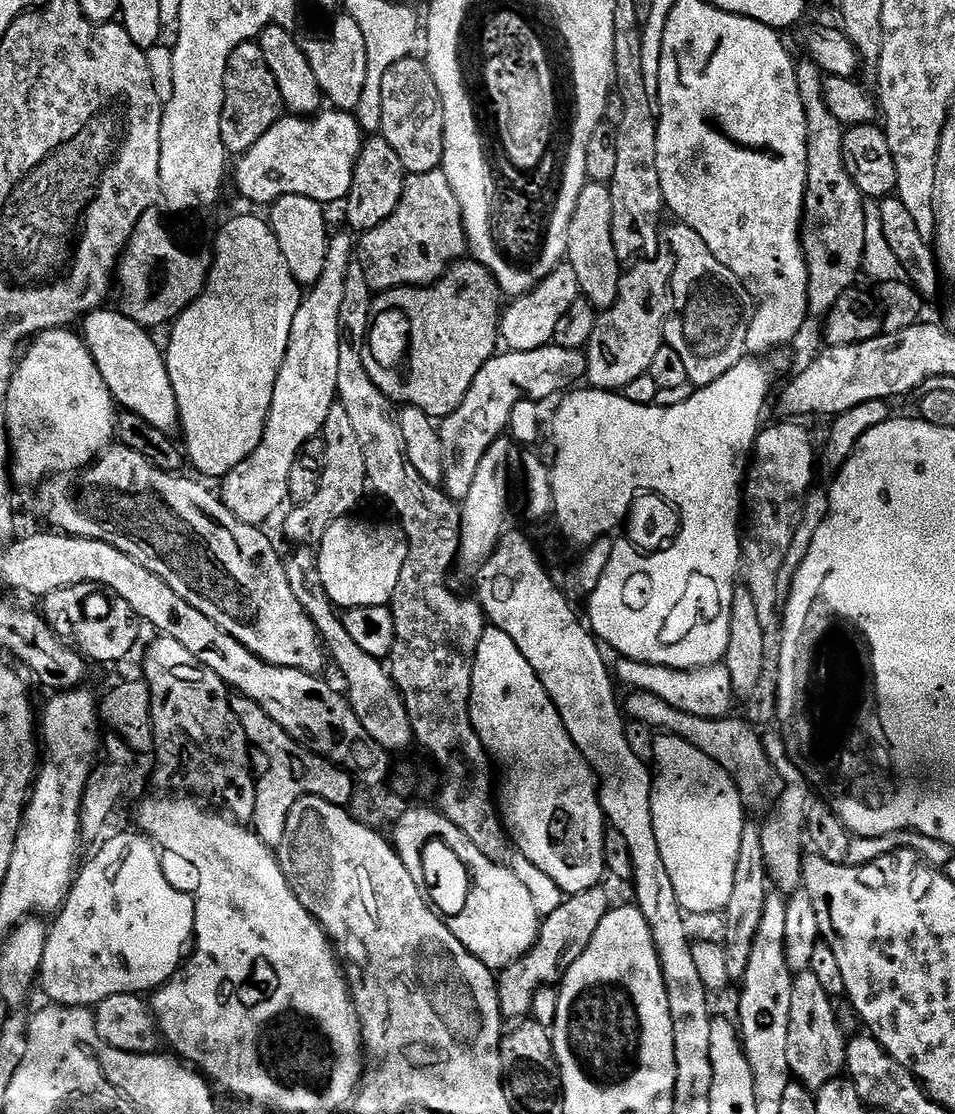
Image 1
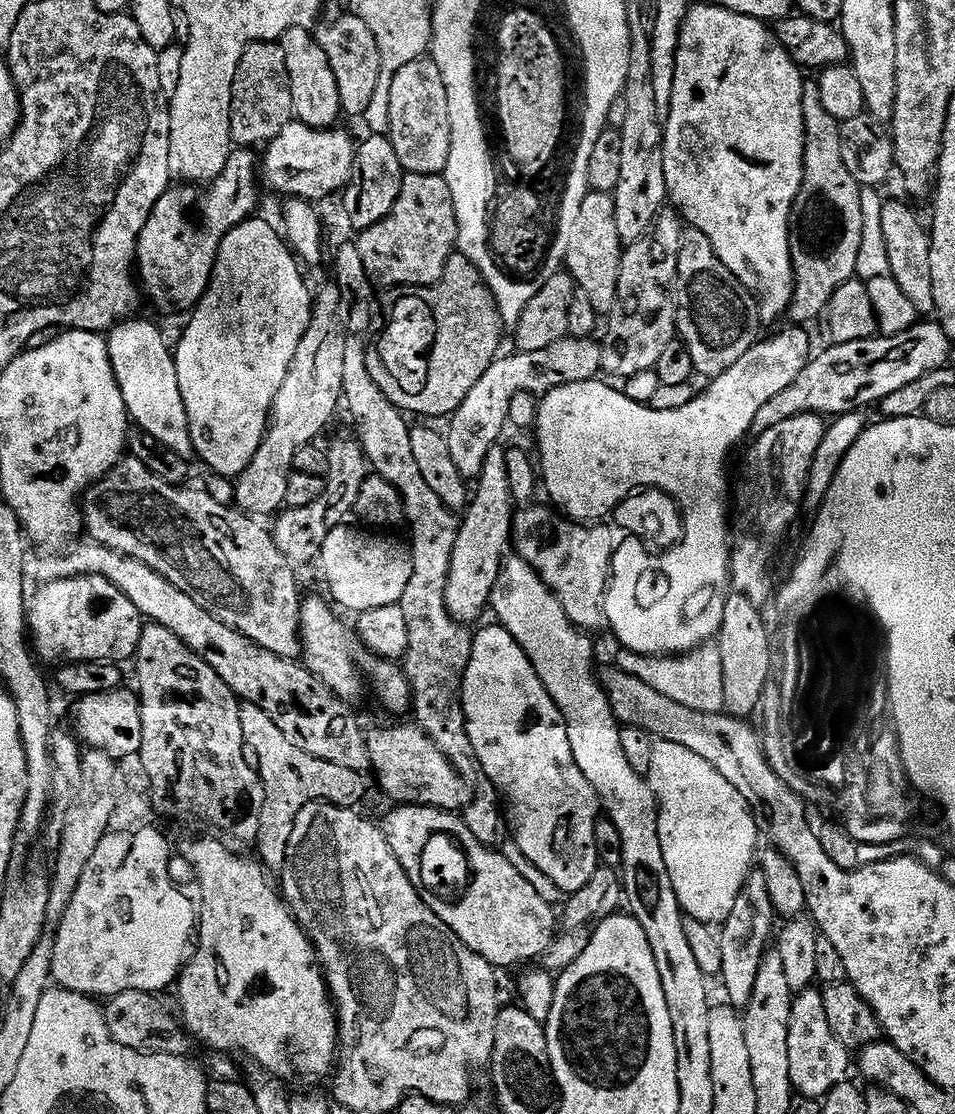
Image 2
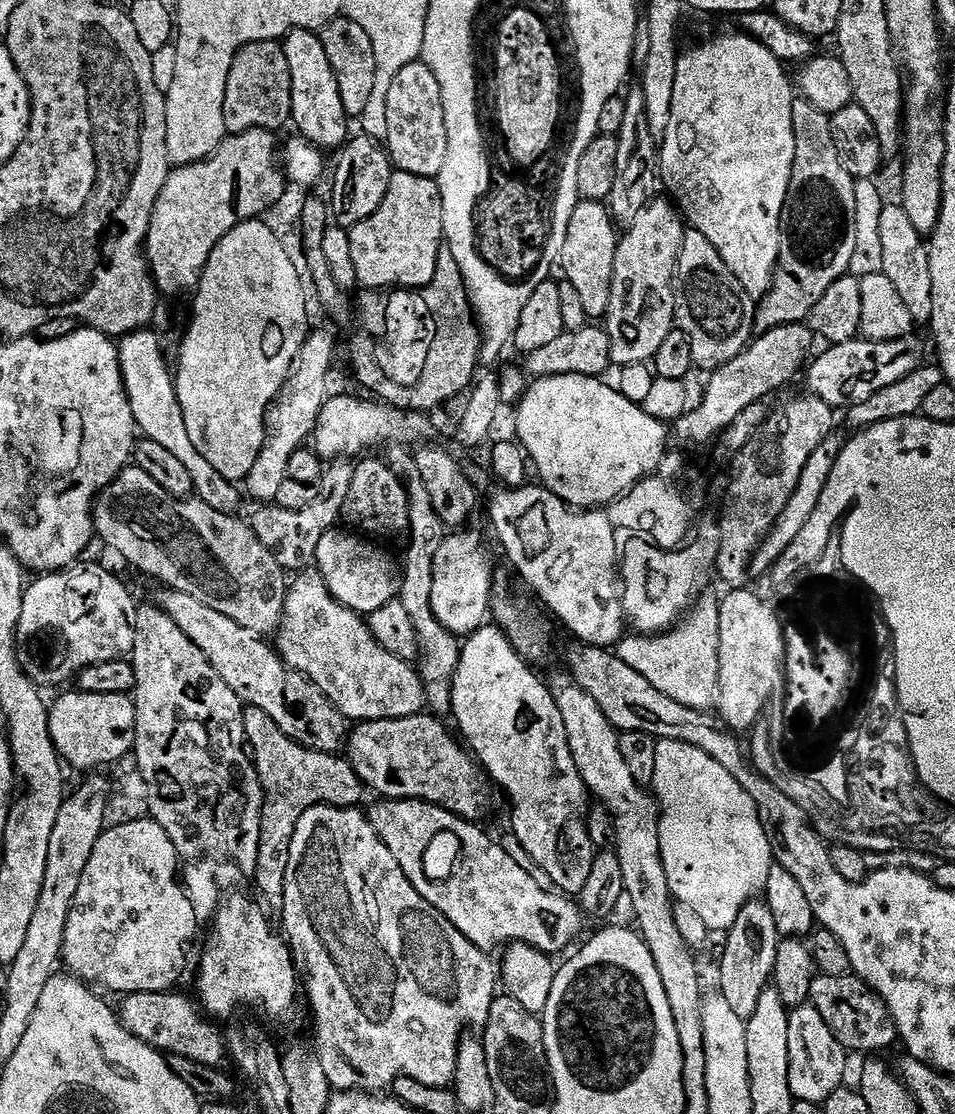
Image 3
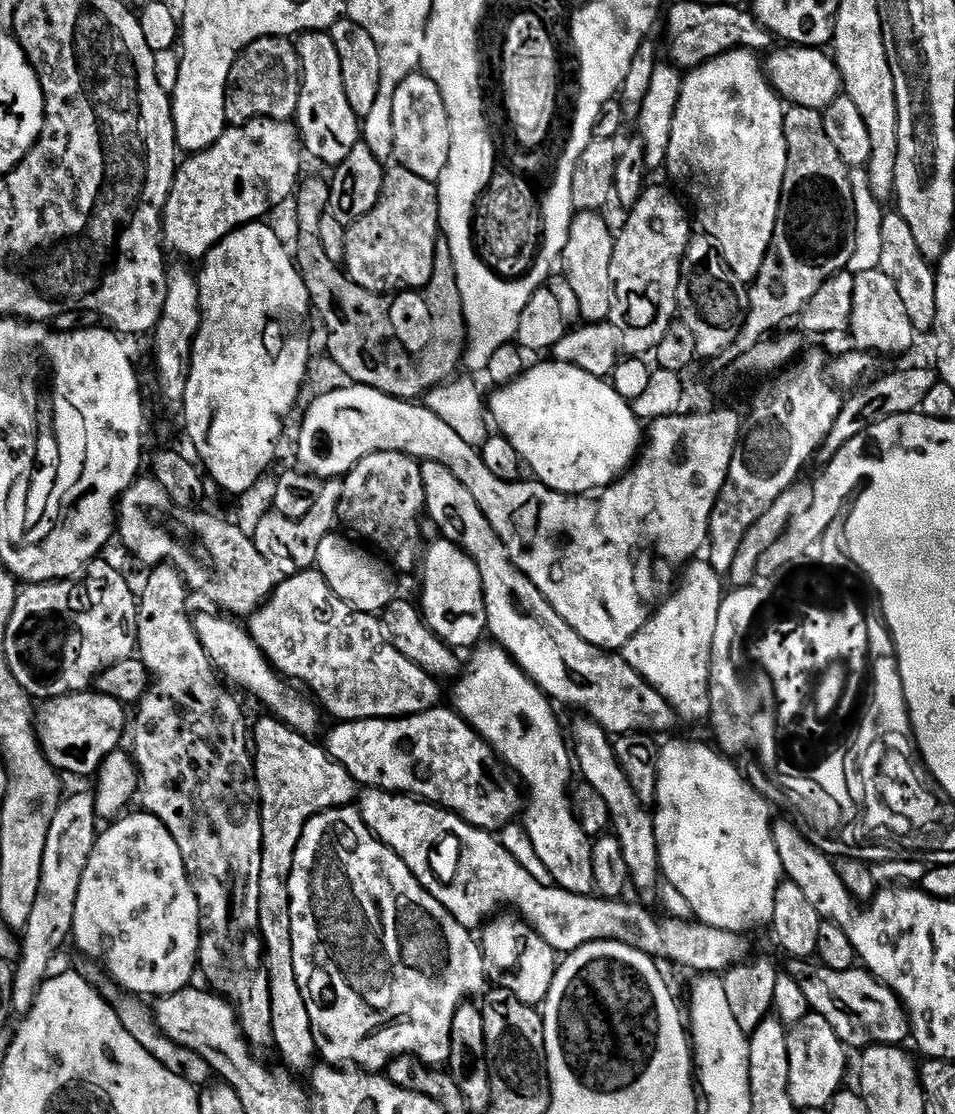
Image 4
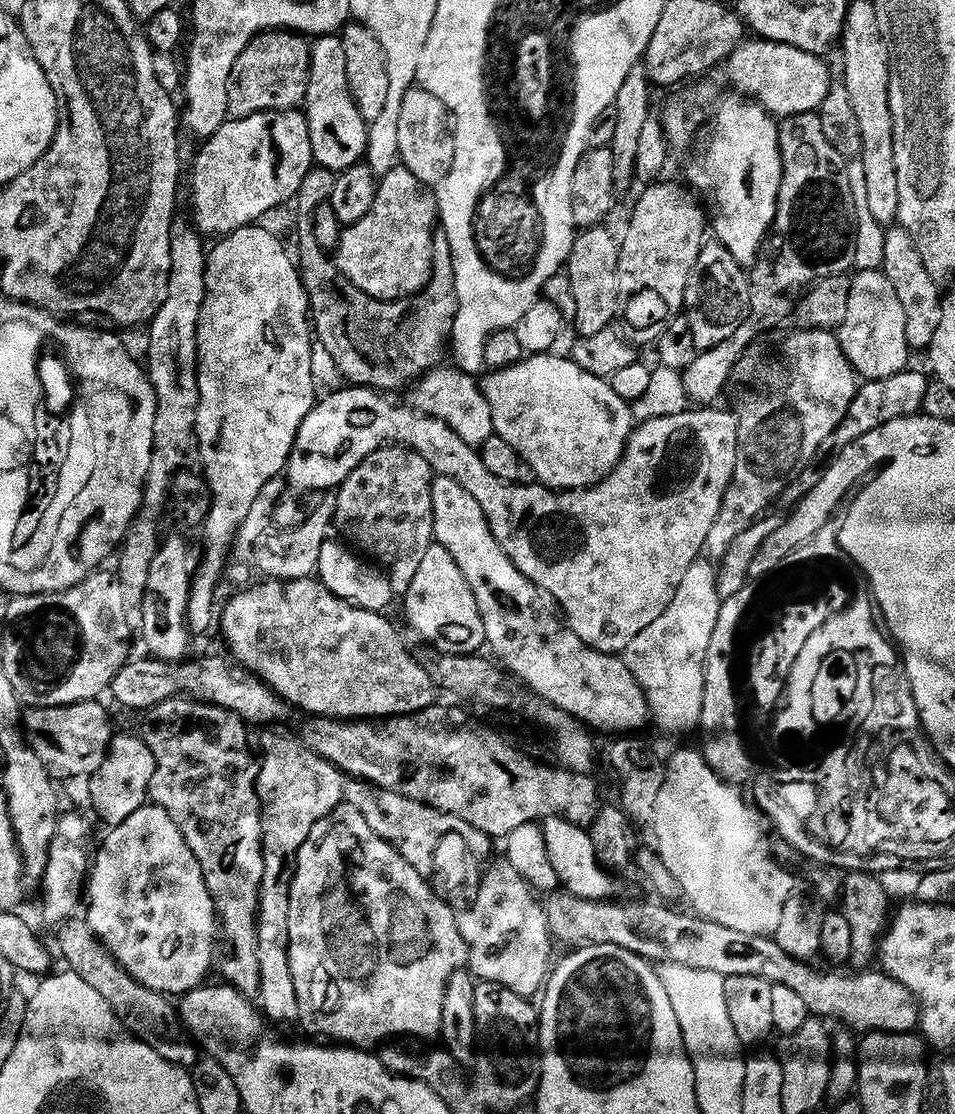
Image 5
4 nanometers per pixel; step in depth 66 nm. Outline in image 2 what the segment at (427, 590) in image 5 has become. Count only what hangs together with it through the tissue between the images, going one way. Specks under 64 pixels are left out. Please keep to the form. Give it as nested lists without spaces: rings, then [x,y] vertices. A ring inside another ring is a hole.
[[[499,451],[489,452],[475,484],[468,507],[456,530],[456,541],[444,586],[444,597],[450,614],[455,620],[465,622],[478,619],[489,607],[492,582],[500,569],[500,561],[506,555],[504,547],[509,547],[512,538],[514,515],[511,482],[507,478],[507,466]]]

